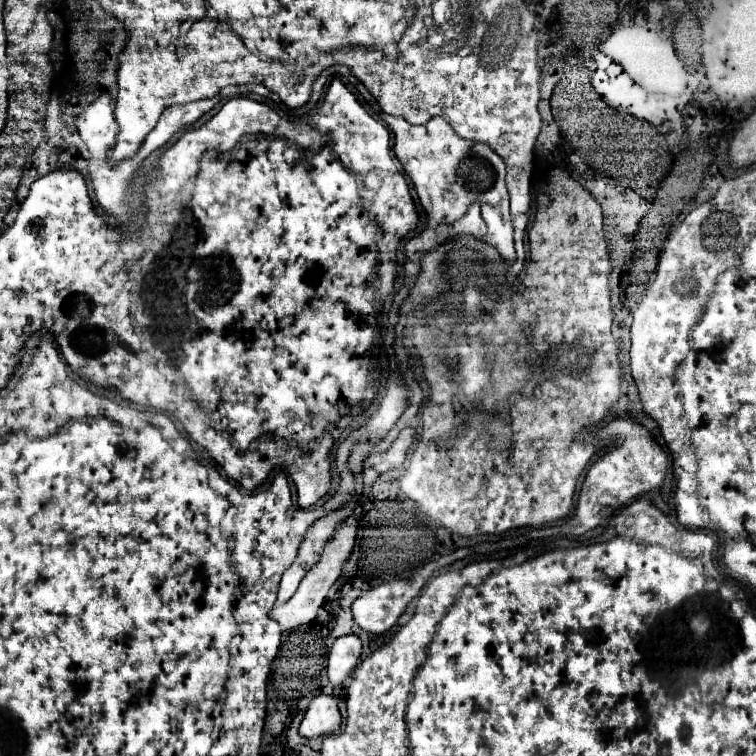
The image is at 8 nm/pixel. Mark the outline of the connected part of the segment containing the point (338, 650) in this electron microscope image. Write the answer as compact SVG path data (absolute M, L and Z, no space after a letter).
M343 635L335 639L327 657L327 677L333 685L343 685L349 673L361 661L361 639L357 635Z

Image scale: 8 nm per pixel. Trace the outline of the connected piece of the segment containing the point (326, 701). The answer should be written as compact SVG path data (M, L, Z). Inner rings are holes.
M317 695L305 711L299 733L307 739L331 735L341 727L341 713L331 695Z

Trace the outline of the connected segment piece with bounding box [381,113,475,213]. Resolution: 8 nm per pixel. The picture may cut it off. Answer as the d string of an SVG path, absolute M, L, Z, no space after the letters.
M381 115L383 121L389 125L389 129L395 133L395 155L401 161L405 173L411 177L419 203L423 205L425 211L433 211L433 203L437 203L437 199L441 195L445 195L445 191L449 189L449 185L453 183L453 177L459 165L459 161L465 157L465 153L469 153L473 149L473 141L461 139L453 127L443 119L443 117L433 117L429 119L425 125L409 125L403 117L391 117L391 115Z

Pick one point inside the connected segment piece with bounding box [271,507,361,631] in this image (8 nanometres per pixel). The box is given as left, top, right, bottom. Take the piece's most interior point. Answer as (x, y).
(302, 608)

